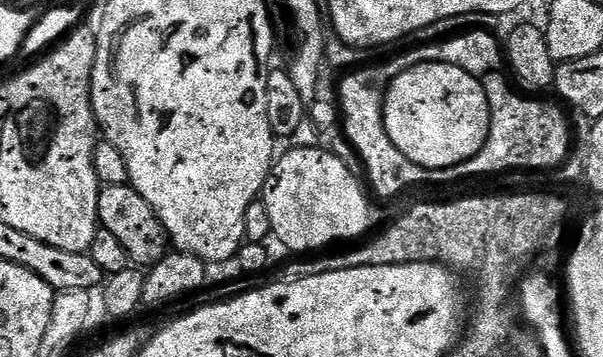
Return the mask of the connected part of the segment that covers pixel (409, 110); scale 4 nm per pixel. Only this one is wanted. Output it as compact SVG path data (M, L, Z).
M417 62L417 67L408 65L404 71L401 71L391 83L388 84L387 92L384 96L384 128L390 137L390 141L394 141L394 145L401 151L410 161L414 161L414 165L424 167L427 171L441 171L447 167L456 167L459 163L465 163L470 157L477 155L486 145L488 134L490 133L490 105L488 104L488 93L485 84L481 82L477 76L466 73L466 69L460 69L449 63L426 63Z

